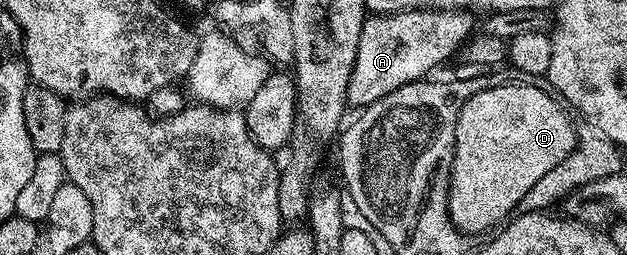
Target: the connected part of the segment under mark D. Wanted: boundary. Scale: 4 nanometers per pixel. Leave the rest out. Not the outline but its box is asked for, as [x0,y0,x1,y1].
[447,84,579,233]

